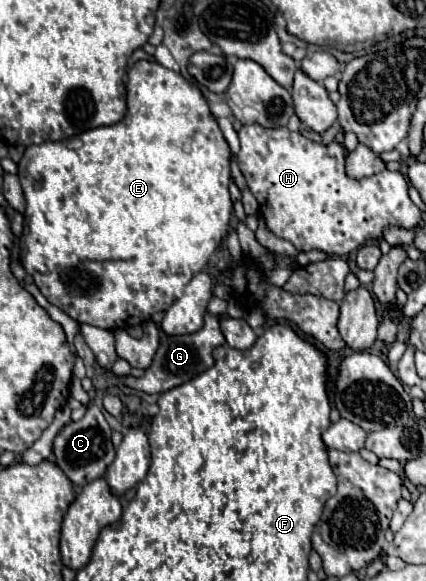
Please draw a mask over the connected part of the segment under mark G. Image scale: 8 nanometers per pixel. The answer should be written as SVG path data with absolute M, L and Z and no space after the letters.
M205 314L205 324L201 330L197 330L193 334L185 334L185 336L167 336L159 344L151 366L145 370L145 374L141 378L133 378L133 376L117 376L117 378L123 386L129 386L133 390L141 390L147 394L161 394L161 392L167 392L167 390L195 378L203 370L209 370L209 366L213 366L211 352L215 346L221 346L221 344L225 344L225 338L219 328L219 318L213 314Z

